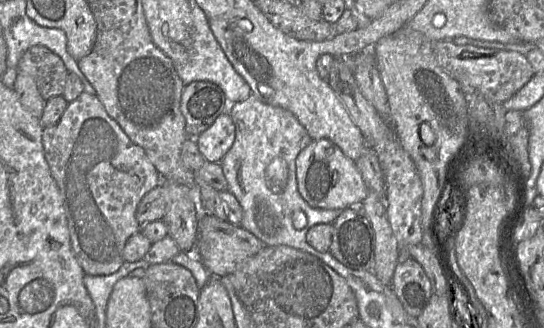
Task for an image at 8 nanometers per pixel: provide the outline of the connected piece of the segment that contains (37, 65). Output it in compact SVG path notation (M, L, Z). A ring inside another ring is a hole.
M33 46L21 57L17 73L31 76L44 99L49 100L64 93L68 69L63 60L45 46Z

